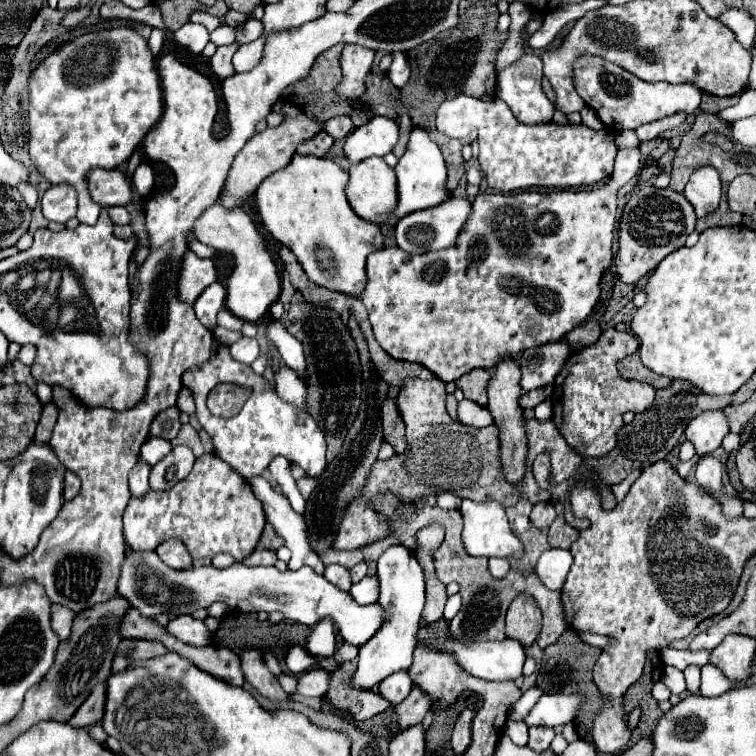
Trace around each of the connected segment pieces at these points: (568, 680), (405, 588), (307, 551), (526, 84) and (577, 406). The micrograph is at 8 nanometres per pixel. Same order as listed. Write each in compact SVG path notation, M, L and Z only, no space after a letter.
M566 629L556 643L552 643L550 647L544 649L544 657L542 657L538 685L544 689L544 693L578 693L584 697L584 705L582 705L580 714L588 719L580 723L580 730L591 731L590 718L594 717L594 707L596 707L596 714L602 707L602 697L592 681L592 667L594 667L594 661L598 659L598 655L600 655L600 649L582 643L572 629Z
M404 545L388 547L378 559L380 577L380 601L388 607L388 623L364 645L358 653L358 665L350 677L354 689L370 691L396 671L408 671L412 665L412 653L416 647L416 627L420 625L420 613L424 607L424 573L414 557L414 551Z
M260 475L252 477L252 479L248 479L248 483L250 483L254 495L262 501L266 519L276 527L278 535L282 535L286 547L292 551L292 559L288 561L288 569L296 571L302 565L308 565L316 573L324 573L324 569L326 569L324 563L310 547L304 517L298 515L290 507L288 499L284 495L276 493L264 477L260 477Z
M498 77L496 93L520 123L538 125L552 121L556 109L544 95L540 81L542 77Z
M608 329L600 335L598 343L582 349L580 353L570 355L564 369L556 377L554 383L554 417L552 421L564 435L570 447L574 447L582 457L598 457L606 455L616 445L616 431L622 427L624 411L646 411L652 401L656 389L648 383L626 381L618 375L616 363L630 353L638 351L638 339L632 333L624 333L618 329Z

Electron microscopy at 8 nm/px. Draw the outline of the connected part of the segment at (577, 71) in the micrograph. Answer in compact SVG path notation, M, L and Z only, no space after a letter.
M584 55L574 61L574 87L578 95L586 101L590 109L600 117L608 131L620 133L624 129L636 129L644 123L652 123L674 113L692 115L700 107L702 91L692 87L692 83L668 85L668 83L646 83L636 75L628 73L626 69L598 57L598 55Z

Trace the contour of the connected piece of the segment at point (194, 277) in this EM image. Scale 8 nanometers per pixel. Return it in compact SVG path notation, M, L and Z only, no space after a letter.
M188 251L180 265L180 279L178 279L180 301L192 305L198 299L198 295L214 282L216 282L214 263L210 259L200 259L196 253Z

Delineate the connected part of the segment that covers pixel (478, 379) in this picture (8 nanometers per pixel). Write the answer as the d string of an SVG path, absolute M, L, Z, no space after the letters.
M474 369L470 371L468 375L460 377L456 381L456 387L464 391L466 399L470 401L476 401L480 405L488 405L488 397L486 397L486 383L490 379L490 373L486 369Z

